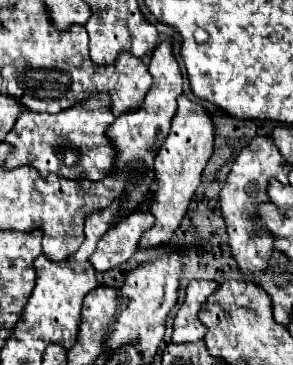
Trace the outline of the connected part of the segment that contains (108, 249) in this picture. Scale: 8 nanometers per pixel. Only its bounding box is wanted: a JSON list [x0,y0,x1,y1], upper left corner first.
[91,210,155,272]

